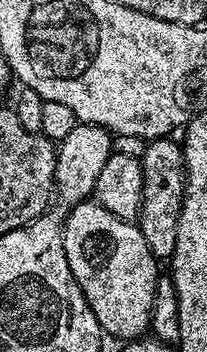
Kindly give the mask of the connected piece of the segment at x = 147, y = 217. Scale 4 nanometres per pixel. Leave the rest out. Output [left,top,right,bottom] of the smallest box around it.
[138,138,184,261]

